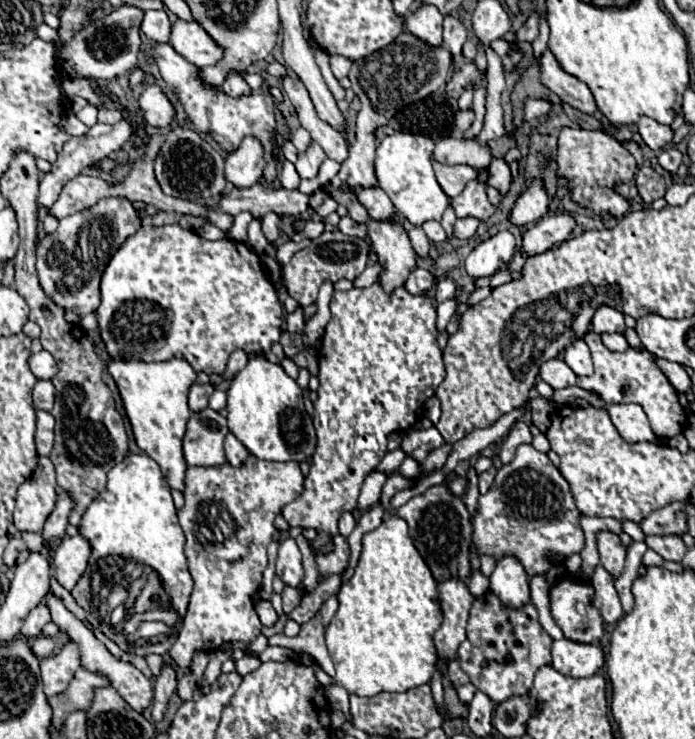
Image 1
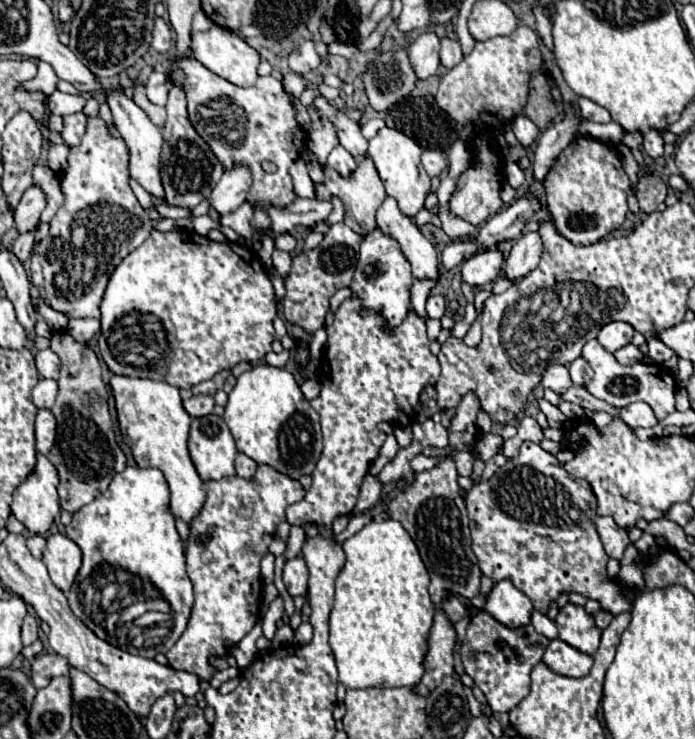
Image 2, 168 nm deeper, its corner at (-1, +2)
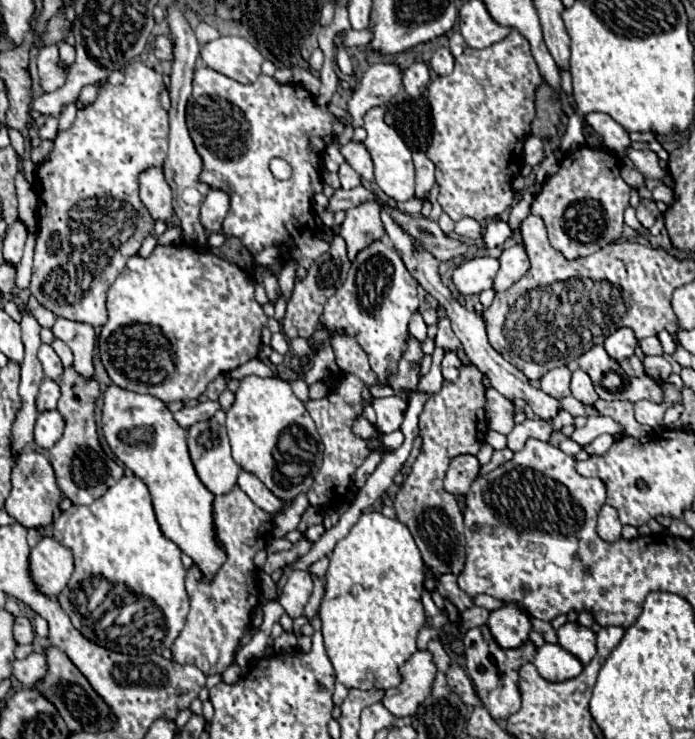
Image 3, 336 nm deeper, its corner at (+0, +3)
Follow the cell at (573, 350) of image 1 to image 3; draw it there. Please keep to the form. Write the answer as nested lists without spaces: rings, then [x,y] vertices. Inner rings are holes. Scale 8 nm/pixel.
[[[580,369],[572,373],[570,389],[572,389],[572,395],[576,399],[580,399],[584,405],[594,405],[594,401],[598,401],[598,395],[594,391],[594,385],[592,385],[590,377],[584,371],[580,371]]]

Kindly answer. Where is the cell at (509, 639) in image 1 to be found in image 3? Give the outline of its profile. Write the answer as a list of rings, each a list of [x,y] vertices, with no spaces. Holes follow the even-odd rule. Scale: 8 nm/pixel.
[[[476,627],[470,629],[464,637],[464,653],[466,653],[466,671],[468,677],[474,681],[476,693],[484,705],[484,709],[492,715],[492,719],[508,719],[512,713],[520,709],[520,691],[518,691],[518,669],[524,663],[530,663],[534,659],[536,647],[528,641],[518,649],[502,649],[490,635],[488,627]]]

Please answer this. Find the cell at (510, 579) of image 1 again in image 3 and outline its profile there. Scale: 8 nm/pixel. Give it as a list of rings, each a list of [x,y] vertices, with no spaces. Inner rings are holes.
[[[506,603],[492,611],[486,625],[502,649],[516,649],[518,645],[524,645],[532,631],[528,615],[516,603]]]

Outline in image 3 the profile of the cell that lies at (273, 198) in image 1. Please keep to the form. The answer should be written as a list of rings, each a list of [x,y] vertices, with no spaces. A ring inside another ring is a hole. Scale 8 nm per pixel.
[[[368,201],[360,207],[346,210],[339,235],[346,241],[350,261],[362,249],[366,249],[366,245],[372,245],[374,241],[386,241],[386,231],[382,229],[378,203]]]

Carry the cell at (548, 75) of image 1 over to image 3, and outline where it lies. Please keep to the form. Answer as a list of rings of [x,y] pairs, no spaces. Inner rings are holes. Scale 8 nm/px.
[[[588,113],[586,123],[596,129],[596,133],[602,137],[602,141],[610,153],[614,153],[616,157],[626,155],[626,149],[632,145],[632,141],[628,137],[628,131],[622,125],[618,125],[610,115]]]

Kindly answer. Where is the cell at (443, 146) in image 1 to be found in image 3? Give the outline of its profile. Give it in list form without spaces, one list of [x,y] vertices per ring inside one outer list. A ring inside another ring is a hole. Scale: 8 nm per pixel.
[[[420,151],[412,153],[416,169],[416,199],[428,199],[434,185],[434,163]]]

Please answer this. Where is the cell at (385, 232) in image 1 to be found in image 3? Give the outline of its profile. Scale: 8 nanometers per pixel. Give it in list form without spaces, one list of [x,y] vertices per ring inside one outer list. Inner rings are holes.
[[[374,241],[370,247],[362,249],[348,273],[344,285],[326,301],[324,313],[318,321],[318,329],[308,339],[308,345],[318,351],[322,343],[330,343],[334,333],[350,335],[362,345],[368,353],[370,367],[376,377],[382,377],[382,385],[386,385],[386,377],[398,373],[398,361],[406,351],[408,341],[408,321],[414,311],[418,311],[418,281],[406,273],[402,259],[398,257],[394,247],[388,247],[382,241]]]

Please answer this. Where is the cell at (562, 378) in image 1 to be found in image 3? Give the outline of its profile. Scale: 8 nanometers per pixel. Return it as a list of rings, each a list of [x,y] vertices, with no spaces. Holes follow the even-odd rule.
[[[556,367],[552,371],[548,371],[542,377],[542,391],[552,395],[554,399],[562,399],[562,397],[570,397],[570,369],[568,367]]]

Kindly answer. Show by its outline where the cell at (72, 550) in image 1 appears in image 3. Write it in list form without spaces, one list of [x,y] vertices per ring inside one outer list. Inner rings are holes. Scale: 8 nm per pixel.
[[[44,537],[30,551],[30,575],[46,597],[56,597],[66,587],[72,571],[74,561],[70,549],[52,537]]]

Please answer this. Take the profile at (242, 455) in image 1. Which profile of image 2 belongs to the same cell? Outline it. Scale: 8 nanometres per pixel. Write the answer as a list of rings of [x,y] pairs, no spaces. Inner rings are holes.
[[[237,452],[237,458],[235,458],[235,470],[237,470],[237,476],[241,478],[251,478],[255,474],[255,468],[257,468],[257,462],[247,458],[243,452]]]

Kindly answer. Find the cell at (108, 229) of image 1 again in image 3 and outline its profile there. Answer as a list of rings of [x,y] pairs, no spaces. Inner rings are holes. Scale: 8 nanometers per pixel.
[[[134,61],[124,69],[124,77],[120,85],[104,83],[96,101],[78,109],[72,127],[58,131],[54,149],[46,161],[38,165],[34,181],[40,199],[40,219],[30,293],[54,315],[88,323],[94,329],[108,321],[106,291],[120,275],[126,261],[138,253],[142,241],[154,231],[154,219],[138,197],[138,175],[150,167],[162,167],[168,149],[168,113],[160,107],[162,75],[142,61]]]

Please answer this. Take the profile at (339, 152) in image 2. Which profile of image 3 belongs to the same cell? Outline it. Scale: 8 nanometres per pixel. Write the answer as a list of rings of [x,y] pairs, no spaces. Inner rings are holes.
[[[342,163],[342,165],[340,165],[338,175],[340,175],[340,181],[342,181],[342,189],[354,189],[354,187],[362,185],[360,175],[358,175],[348,163]]]

